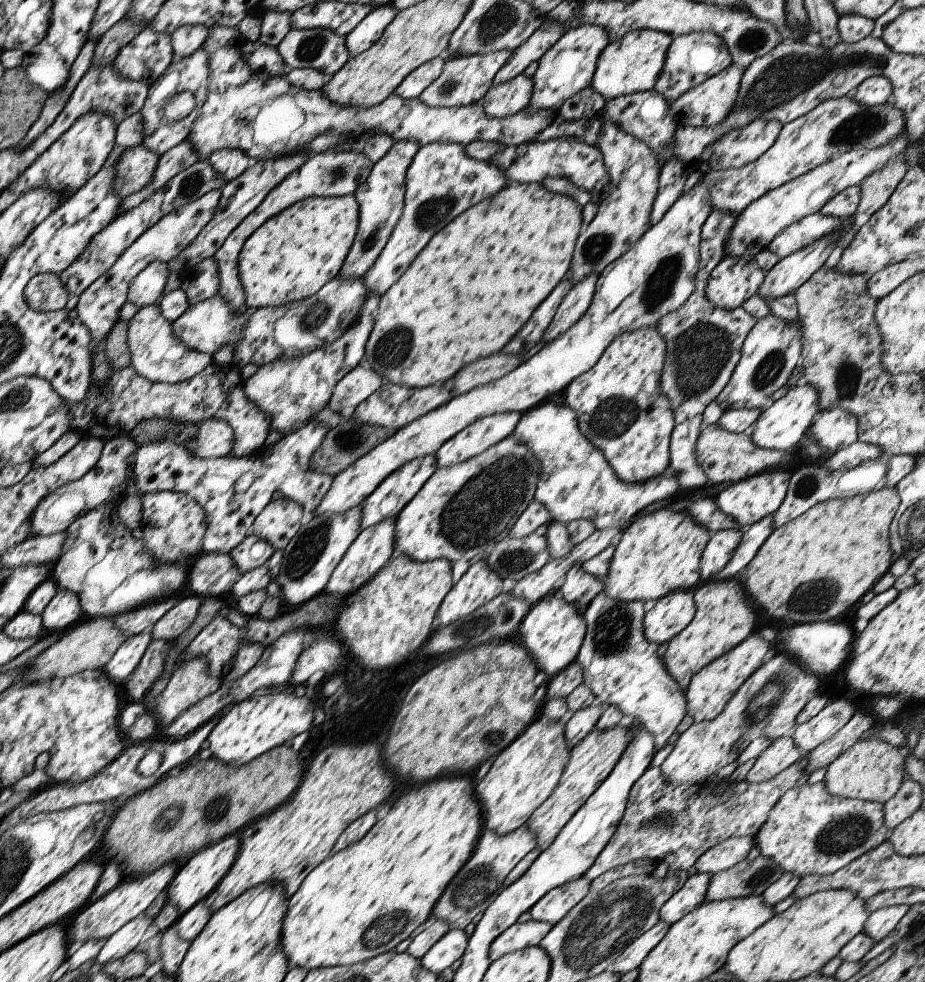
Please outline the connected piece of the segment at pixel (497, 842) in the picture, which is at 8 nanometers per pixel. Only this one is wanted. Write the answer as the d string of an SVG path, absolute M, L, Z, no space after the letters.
M520 826L518 830L506 836L498 836L496 832L484 830L479 837L474 853L458 875L450 880L446 890L438 903L434 906L432 915L436 920L442 920L450 926L449 930L465 929L475 916L486 912L494 900L498 899L504 889L504 880L512 869L528 854L536 848L536 836L528 830L528 826Z

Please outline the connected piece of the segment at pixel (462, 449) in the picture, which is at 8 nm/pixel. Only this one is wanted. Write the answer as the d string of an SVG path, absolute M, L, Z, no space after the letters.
M498 413L478 419L450 438L434 455L437 468L461 464L512 435L523 414Z

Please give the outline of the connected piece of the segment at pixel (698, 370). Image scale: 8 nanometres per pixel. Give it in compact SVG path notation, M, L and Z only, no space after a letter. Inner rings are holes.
M714 210L701 229L699 245L700 268L696 274L694 294L676 312L662 316L656 327L666 342L666 358L660 378L662 395L672 404L675 426L670 440L669 468L678 480L678 492L709 486L709 477L704 474L698 458L696 444L700 438L700 425L706 407L714 401L730 381L741 358L742 346L750 330L758 324L758 318L750 316L744 308L726 310L714 306L706 299L706 284L712 270L726 256L726 242L736 224L737 216L730 212Z

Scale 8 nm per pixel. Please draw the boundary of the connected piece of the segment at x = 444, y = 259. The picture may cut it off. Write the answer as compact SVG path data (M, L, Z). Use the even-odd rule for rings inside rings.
M509 182L508 186L498 196L490 200L482 200L472 208L462 212L455 220L452 220L445 228L442 228L429 242L426 247L414 258L414 262L408 266L406 272L389 290L384 292L379 302L378 314L368 342L366 342L365 356L370 368L378 372L383 379L388 379L390 384L406 388L424 388L432 384L449 383L456 376L458 370L502 350L508 340L512 340L520 331L520 328L528 322L532 312L550 295L556 288L556 284L567 276L569 272L575 245L582 232L583 208L574 198L564 194L554 194L546 190L542 183Z

